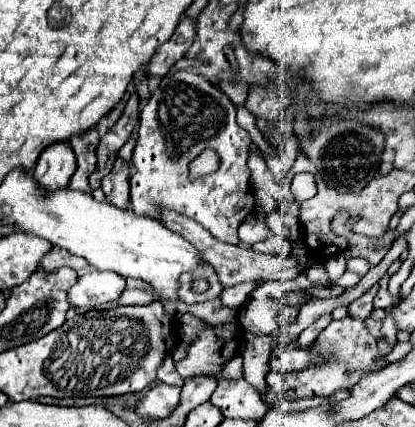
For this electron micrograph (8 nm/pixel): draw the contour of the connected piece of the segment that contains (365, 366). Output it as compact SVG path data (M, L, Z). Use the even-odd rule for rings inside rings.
M353 317L331 321L315 339L311 353L323 355L325 359L303 371L291 371L291 373L271 371L267 375L269 391L263 401L269 407L273 407L275 401L283 401L283 399L305 399L313 395L327 397L339 389L351 389L355 383L359 383L359 379L381 369L381 353L377 347L377 339L371 337L369 329L361 319L353 319Z

